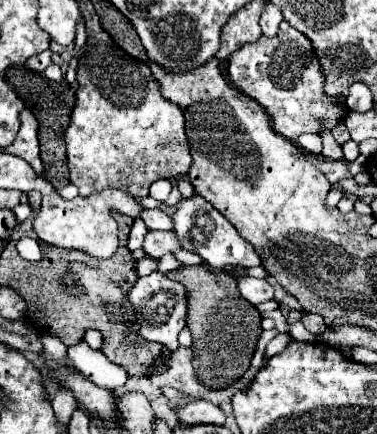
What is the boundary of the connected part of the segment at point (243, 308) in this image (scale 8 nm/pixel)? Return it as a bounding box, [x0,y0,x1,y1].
[169,265,261,389]

